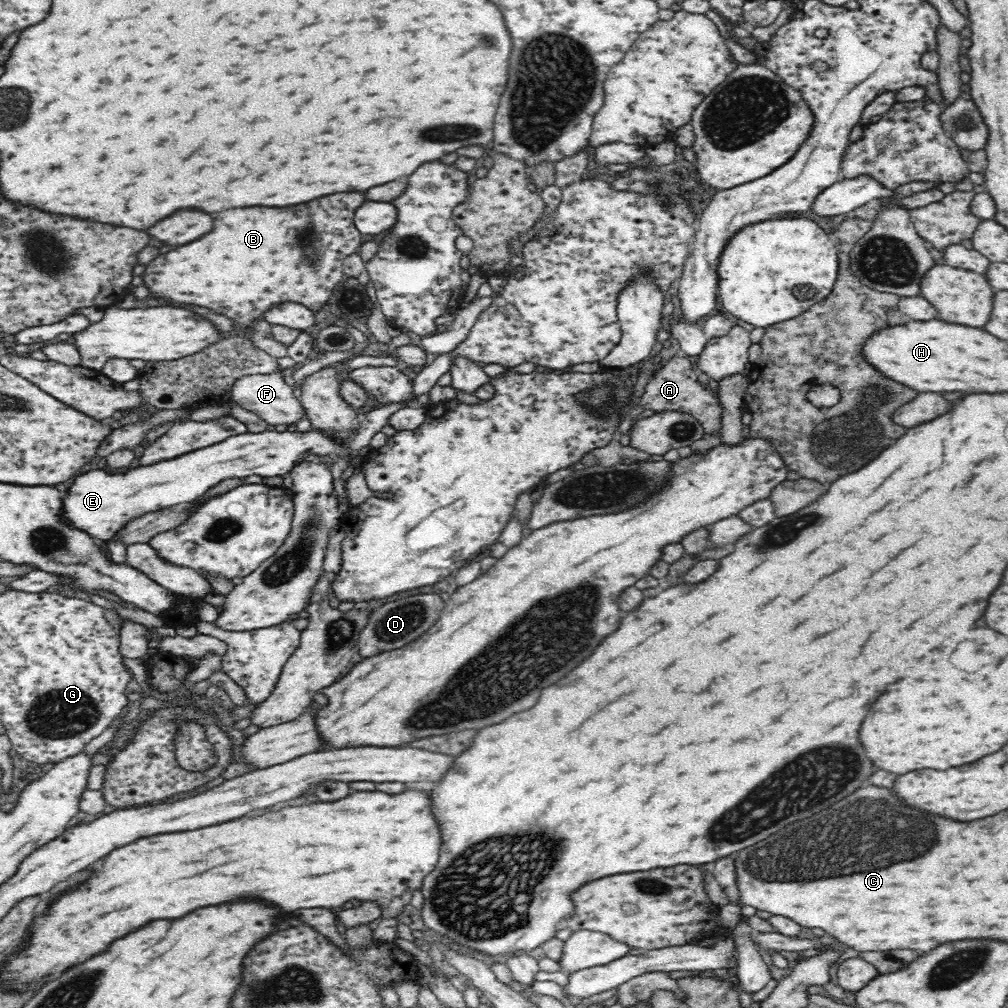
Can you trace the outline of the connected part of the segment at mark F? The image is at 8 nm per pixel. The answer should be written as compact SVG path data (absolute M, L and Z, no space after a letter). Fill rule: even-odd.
M282 369L272 372L272 374L246 374L234 380L230 392L229 401L237 406L260 416L269 427L278 424L291 425L298 423L305 415L302 403L292 393L292 388L284 381Z

